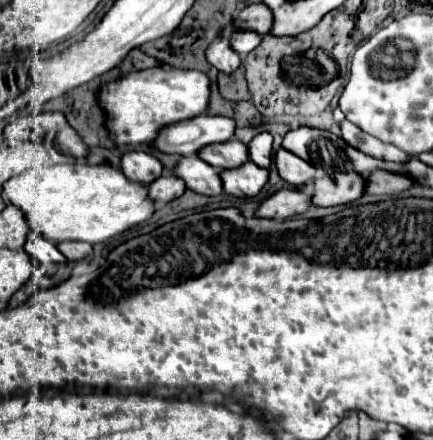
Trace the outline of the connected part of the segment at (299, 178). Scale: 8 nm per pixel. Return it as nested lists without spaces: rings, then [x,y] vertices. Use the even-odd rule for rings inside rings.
[[[278,149],[278,153],[274,155],[274,163],[276,163],[278,175],[286,183],[290,183],[294,187],[300,187],[304,183],[310,183],[314,179],[314,175],[316,175],[316,169],[310,163],[302,161],[300,157],[292,155],[286,149]]]

